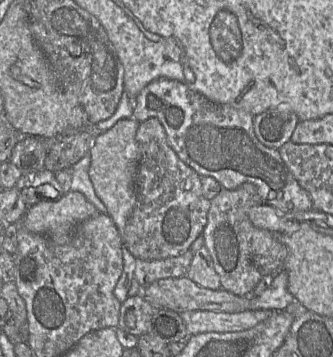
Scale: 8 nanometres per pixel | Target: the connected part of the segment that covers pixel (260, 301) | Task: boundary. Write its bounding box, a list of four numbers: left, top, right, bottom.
[249,270,297,311]

